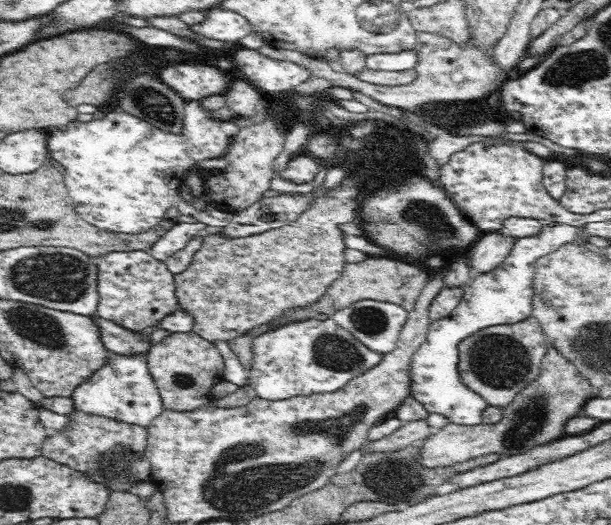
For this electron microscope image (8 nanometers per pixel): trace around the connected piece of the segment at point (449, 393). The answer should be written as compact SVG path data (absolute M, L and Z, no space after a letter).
M556 224L542 230L534 237L520 238L514 242L510 254L497 268L478 276L470 287L465 287L458 306L444 318L433 320L427 330L426 341L414 353L410 367L410 396L422 404L426 412L446 414L458 424L482 424L482 414L489 407L468 385L464 384L458 371L459 345L474 333L496 325L512 325L533 316L533 296L536 261L570 242L576 242L576 227Z

